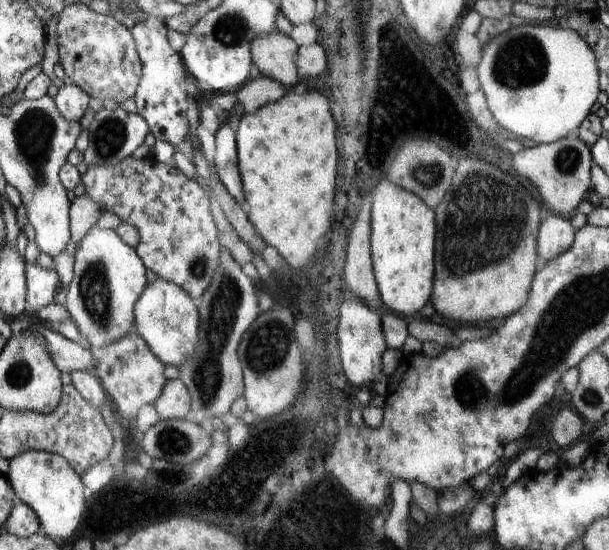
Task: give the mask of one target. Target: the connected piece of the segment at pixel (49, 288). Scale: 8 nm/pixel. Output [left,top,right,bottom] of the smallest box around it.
[25,263,61,309]

